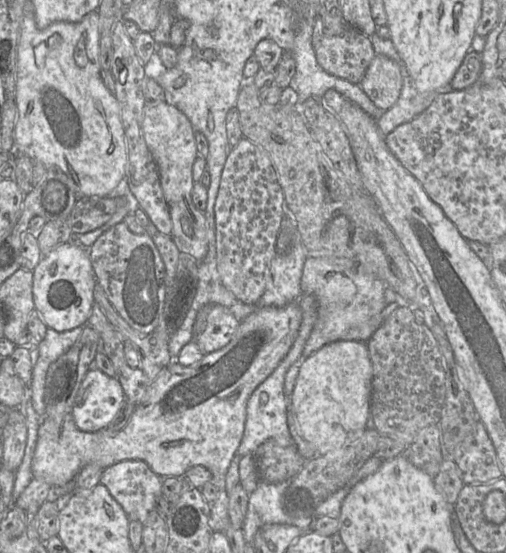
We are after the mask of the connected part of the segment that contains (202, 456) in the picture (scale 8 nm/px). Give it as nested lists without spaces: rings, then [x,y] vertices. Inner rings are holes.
[[[298,302],[284,307],[263,307],[241,320],[232,339],[219,350],[203,356],[190,366],[176,361],[167,365],[150,381],[141,401],[135,406],[124,428],[117,432],[102,429],[96,432],[81,431],[75,425],[72,414],[62,419],[41,417],[36,448],[32,460],[32,476],[51,486],[73,484],[79,471],[90,463],[106,468],[123,460],[144,461],[151,470],[162,478],[181,477],[192,466],[202,465],[212,474],[219,496],[211,504],[210,527],[223,531],[231,525],[228,514],[228,494],[225,490],[225,475],[231,460],[240,445],[246,421],[247,401],[252,392],[275,370],[289,351],[302,322],[302,311]]]

